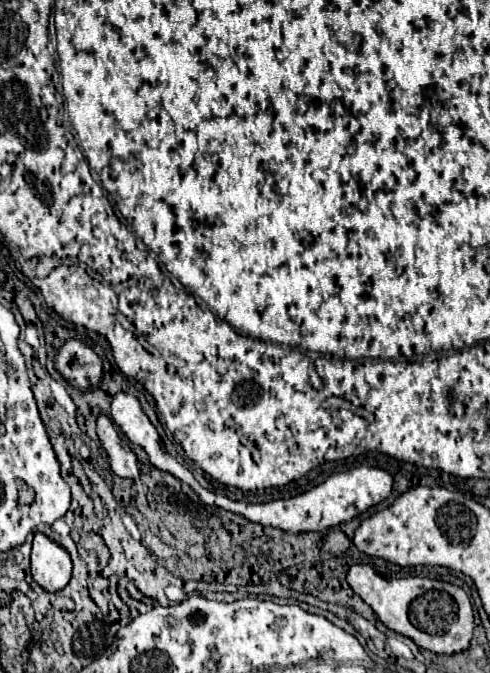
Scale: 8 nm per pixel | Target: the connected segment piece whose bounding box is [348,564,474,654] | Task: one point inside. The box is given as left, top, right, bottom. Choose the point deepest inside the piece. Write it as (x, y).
(436, 615)

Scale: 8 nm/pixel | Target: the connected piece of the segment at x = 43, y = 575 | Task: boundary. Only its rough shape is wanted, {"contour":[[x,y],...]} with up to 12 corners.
{"contour":[[36,532],[32,578],[58,592],[70,582],[70,554]]}

